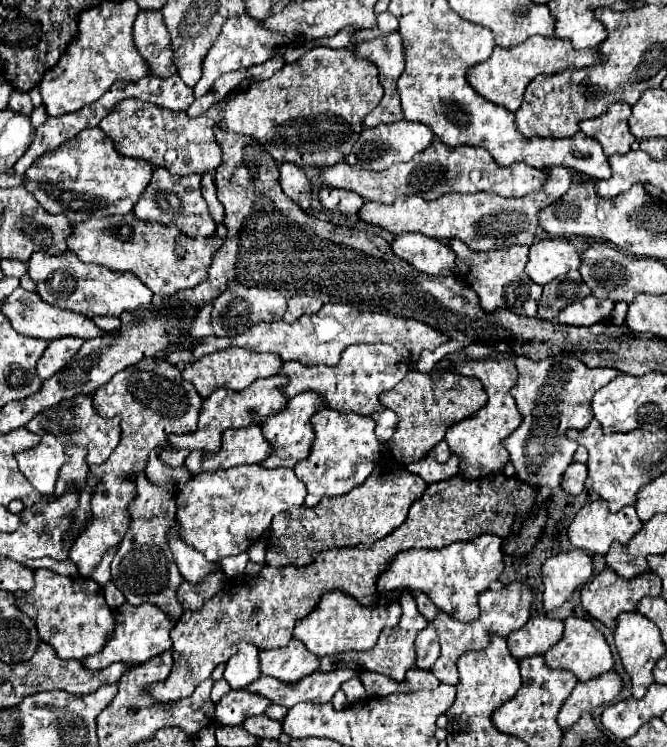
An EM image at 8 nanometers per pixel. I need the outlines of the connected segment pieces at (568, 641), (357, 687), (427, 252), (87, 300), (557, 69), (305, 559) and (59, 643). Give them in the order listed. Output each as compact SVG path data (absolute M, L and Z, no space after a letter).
M569 617L565 619L565 633L563 639L543 655L547 667L551 669L565 669L571 671L579 681L589 681L595 679L607 671L613 669L613 655L611 649L605 641L605 637L593 627L591 621L581 619L581 617Z
M354 677L341 685L341 689L347 696L348 702L353 704L365 700L367 693L359 677Z
M405 233L393 239L391 251L421 273L455 275L455 255L451 255L451 249L443 241L417 233Z
M38 251L31 256L28 265L28 274L35 281L37 293L45 299L45 303L81 313L87 319L97 315L119 317L125 311L135 311L141 305L149 305L153 297L151 289L145 287L133 273L117 273L101 265L83 263L73 251L57 257Z
M531 37L531 39L527 39L527 43L521 43L511 49L495 47L493 55L487 61L483 61L479 67L473 67L469 71L469 83L487 101L499 103L499 105L507 107L509 111L517 111L527 85L537 75L557 75L565 69L581 69L581 67L597 65L597 63L601 63L599 49L581 49L579 51L579 49L573 49L573 45L567 39Z
M377 465L367 481L351 489L343 497L321 499L315 507L295 507L277 514L271 523L269 549L265 555L267 565L307 565L315 553L327 547L353 547L357 543L371 545L395 531L405 519L415 499L421 499L427 483L407 471L403 465Z
M35 569L33 579L35 585L31 591L15 595L17 607L35 621L41 641L51 643L61 659L85 659L103 651L115 629L115 619L111 607L107 607L103 599L101 587L83 575L63 577L43 569Z

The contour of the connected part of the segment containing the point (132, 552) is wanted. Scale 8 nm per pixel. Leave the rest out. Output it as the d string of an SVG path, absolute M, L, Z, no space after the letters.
M139 475L135 483L139 483L139 499L135 499L135 511L131 511L135 515L135 523L131 523L127 535L123 537L123 543L117 547L115 559L111 563L111 577L119 591L123 591L127 603L153 603L173 619L179 619L183 607L177 601L177 587L181 585L183 577L165 539L167 527L171 527L171 523L175 521L175 495L165 487L151 485L145 475Z

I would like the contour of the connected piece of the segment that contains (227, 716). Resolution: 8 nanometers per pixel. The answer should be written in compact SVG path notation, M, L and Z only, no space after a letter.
M245 689L229 691L217 703L217 719L223 725L241 725L247 717L263 715L269 705L271 705L271 701L257 693L249 693Z

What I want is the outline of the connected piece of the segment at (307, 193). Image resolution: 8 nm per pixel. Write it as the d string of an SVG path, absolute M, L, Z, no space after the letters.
M281 163L279 173L279 185L285 191L285 195L291 201L295 201L303 211L307 211L311 205L311 179L295 163Z

